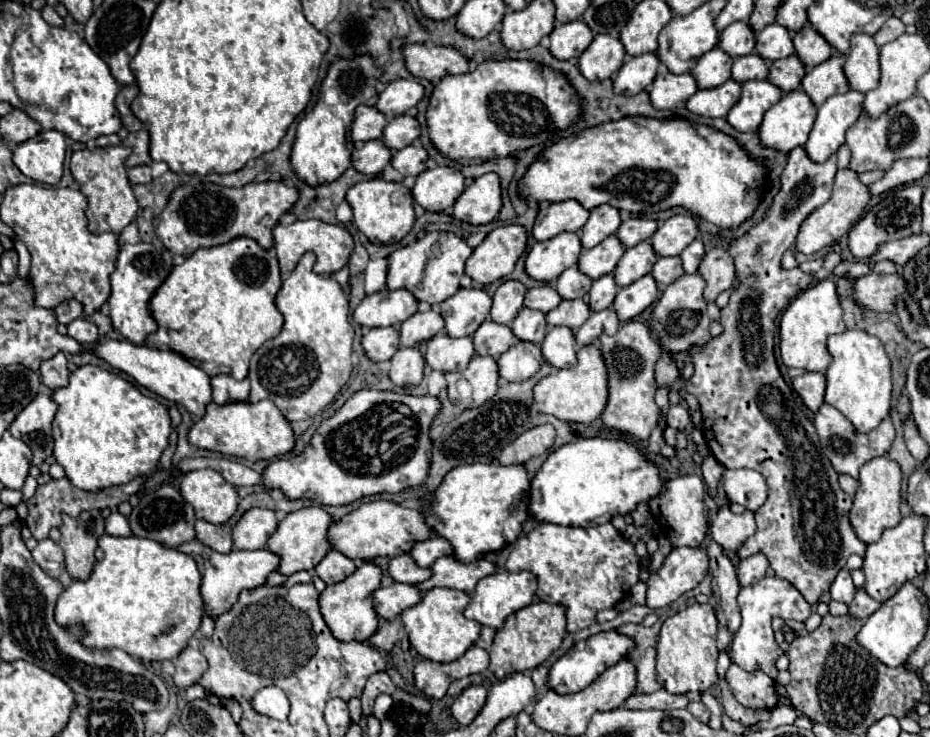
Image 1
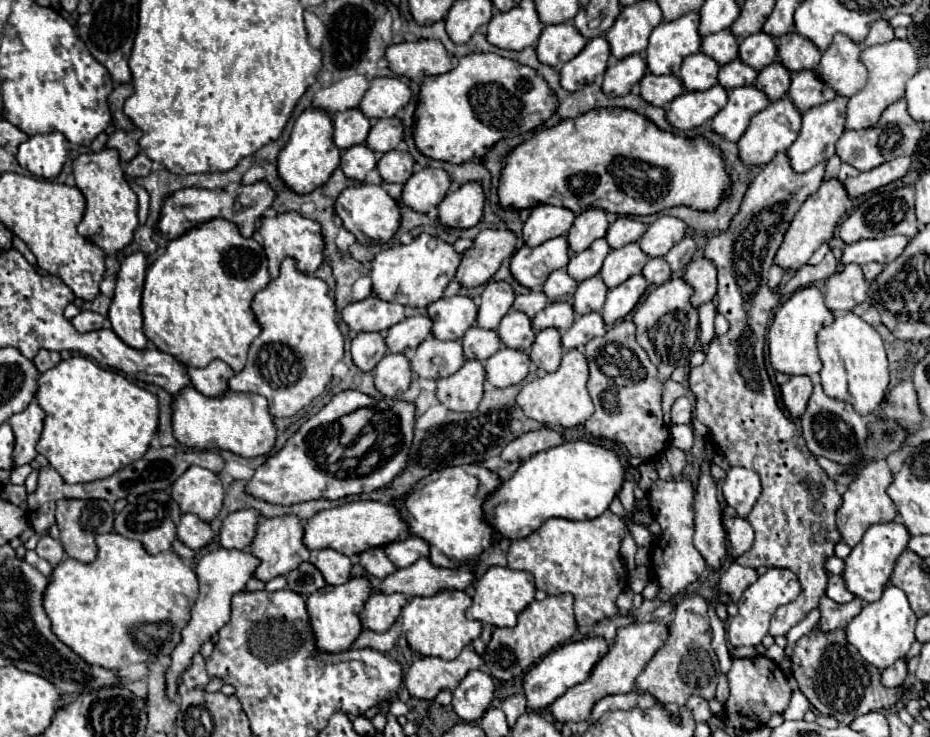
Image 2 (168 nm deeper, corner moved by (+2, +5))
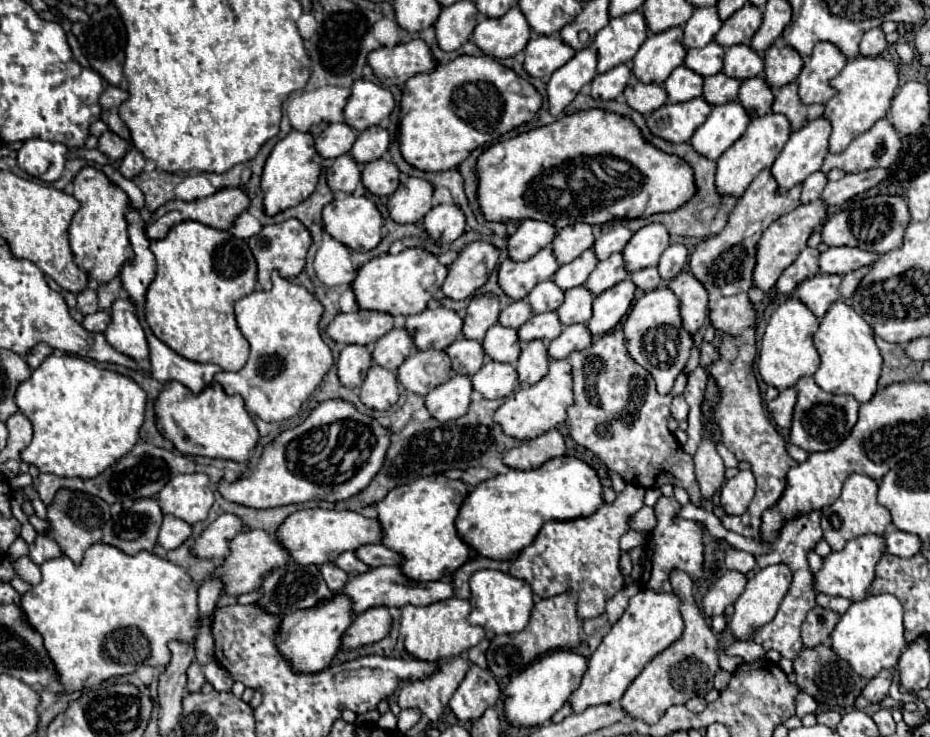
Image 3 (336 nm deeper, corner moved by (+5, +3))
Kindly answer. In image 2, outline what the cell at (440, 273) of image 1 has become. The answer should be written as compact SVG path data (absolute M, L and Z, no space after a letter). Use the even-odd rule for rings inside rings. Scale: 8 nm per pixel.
M421 234L411 244L397 244L373 258L369 270L373 280L373 294L381 296L381 300L397 300L397 304L403 306L425 308L443 296L443 290L453 280L459 262L461 256L453 250L451 244L429 234Z

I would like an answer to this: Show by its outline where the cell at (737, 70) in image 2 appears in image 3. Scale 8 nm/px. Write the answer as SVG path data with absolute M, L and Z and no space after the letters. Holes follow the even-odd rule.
M720 72L720 74L706 78L702 96L706 98L706 102L716 106L716 104L726 104L726 102L738 100L738 90L740 90L740 80L730 78L724 72Z

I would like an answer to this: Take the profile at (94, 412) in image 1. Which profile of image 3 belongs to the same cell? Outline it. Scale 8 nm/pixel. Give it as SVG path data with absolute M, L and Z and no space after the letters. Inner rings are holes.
M50 356L32 376L16 390L16 404L34 426L34 438L30 446L20 454L24 462L38 466L40 472L56 474L62 478L94 478L112 466L118 458L124 458L140 440L140 428L146 412L146 392L128 376L98 368L96 364L80 356Z

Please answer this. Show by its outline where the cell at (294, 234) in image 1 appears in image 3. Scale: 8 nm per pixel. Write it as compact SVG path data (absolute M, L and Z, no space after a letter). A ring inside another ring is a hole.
M290 218L290 220L284 220L280 224L272 224L272 226L264 226L260 234L252 236L248 240L250 244L250 250L258 262L258 284L262 286L262 290L270 290L272 286L272 280L270 280L270 274L272 270L280 270L280 276L282 278L294 278L298 276L304 266L306 266L306 252L312 244L312 236L308 232L308 228L296 220L296 218Z

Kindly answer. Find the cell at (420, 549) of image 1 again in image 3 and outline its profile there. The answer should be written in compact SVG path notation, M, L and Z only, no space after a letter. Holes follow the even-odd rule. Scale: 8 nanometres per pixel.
M366 544L366 546L358 548L356 554L362 562L366 562L372 568L376 568L376 566L394 566L394 564L404 562L402 554L386 548L384 544Z

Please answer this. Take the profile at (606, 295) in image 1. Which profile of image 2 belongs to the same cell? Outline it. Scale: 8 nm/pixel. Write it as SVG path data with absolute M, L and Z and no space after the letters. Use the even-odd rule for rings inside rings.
M599 276L587 278L577 286L577 292L573 294L573 310L581 314L589 312L601 312L607 296L607 286Z

